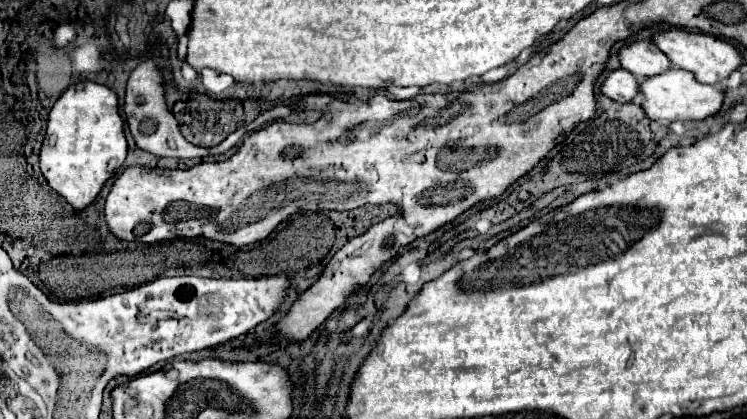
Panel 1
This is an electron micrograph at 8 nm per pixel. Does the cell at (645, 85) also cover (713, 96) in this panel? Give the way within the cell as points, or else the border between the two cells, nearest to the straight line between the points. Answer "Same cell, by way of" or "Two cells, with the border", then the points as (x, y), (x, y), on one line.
Same cell, by way of (657, 83)

